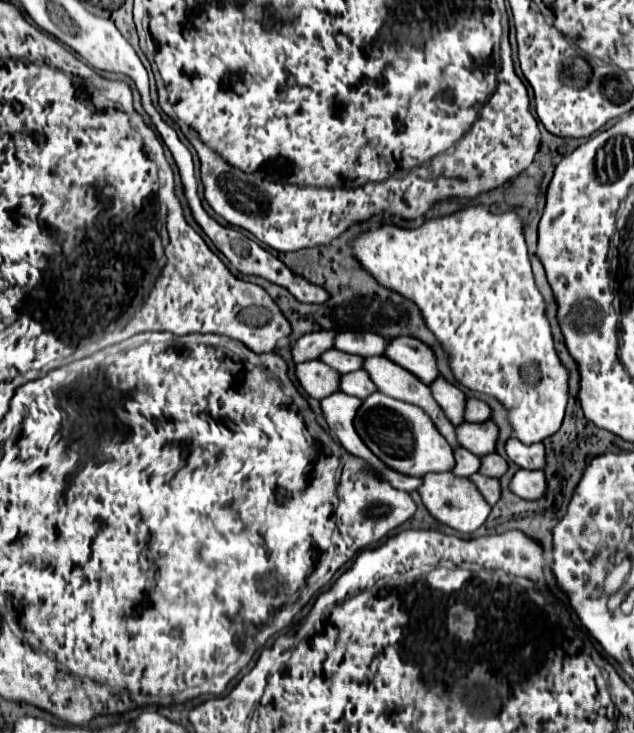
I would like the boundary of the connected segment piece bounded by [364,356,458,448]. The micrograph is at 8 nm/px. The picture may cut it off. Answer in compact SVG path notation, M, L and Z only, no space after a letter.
M386 356L366 358L364 370L370 374L372 382L378 386L382 394L392 396L396 400L416 404L422 410L426 410L426 414L432 418L438 430L446 436L450 446L458 448L458 438L454 434L456 426L446 418L444 410L438 406L438 402L430 394L430 388L424 382L414 378L414 374L410 374L408 370L402 370L398 364L390 362Z

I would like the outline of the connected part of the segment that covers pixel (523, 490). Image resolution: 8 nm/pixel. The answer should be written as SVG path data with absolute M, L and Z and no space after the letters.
M518 470L510 482L510 490L524 500L542 498L546 494L546 476L542 470Z

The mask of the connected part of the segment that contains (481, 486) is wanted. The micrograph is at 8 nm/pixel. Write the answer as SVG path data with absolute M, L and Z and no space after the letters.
M476 472L476 474L472 476L472 480L476 482L478 490L482 492L482 496L486 498L486 502L488 502L490 506L494 506L494 504L500 500L502 488L500 488L500 480L498 480L498 478L488 478L488 476Z

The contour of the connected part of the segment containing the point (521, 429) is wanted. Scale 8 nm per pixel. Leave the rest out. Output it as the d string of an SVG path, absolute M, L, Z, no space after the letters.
M470 206L470 208L464 208L458 214L452 214L452 216L428 220L428 222L422 224L422 228L416 228L416 230L406 230L406 228L398 228L394 224L384 224L378 230L372 230L372 232L366 232L366 234L358 236L352 242L352 250L354 250L354 256L362 262L362 266L382 286L386 286L390 290L396 290L404 298L418 304L418 308L422 310L426 326L436 334L436 338L442 342L444 350L450 354L450 366L452 366L452 372L454 372L456 380L460 384L468 386L470 390L478 390L478 392L486 392L486 394L496 396L508 408L510 422L514 426L514 436L516 438L520 438L524 444L534 444L534 442L542 442L542 440L550 438L552 434L556 434L560 430L564 410L566 410L566 404L568 404L568 384L566 384L568 382L568 370L562 366L562 362L560 362L560 358L554 350L550 324L544 316L544 300L542 300L542 294L536 288L532 268L530 268L530 258L528 258L528 250L526 250L526 242L524 242L524 234L522 234L522 220L514 212L494 216L482 206Z

